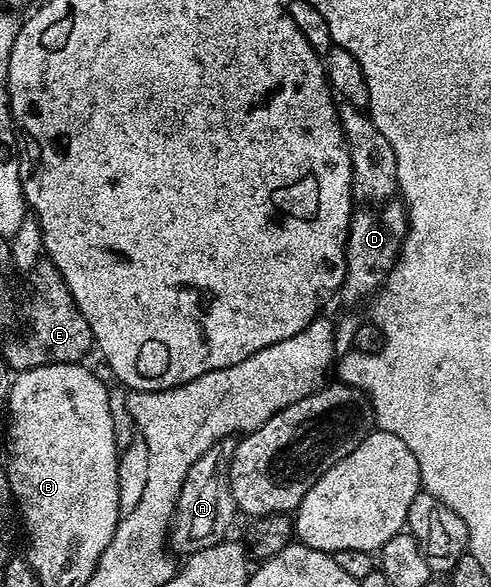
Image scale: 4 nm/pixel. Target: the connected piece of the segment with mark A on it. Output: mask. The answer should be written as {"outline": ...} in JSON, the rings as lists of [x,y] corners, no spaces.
{"outline":[[[219,444],[204,452],[200,460],[196,460],[196,464],[188,468],[188,476],[184,476],[184,484],[180,488],[180,496],[174,509],[174,527],[168,535],[169,545],[179,555],[182,553],[182,556],[189,556],[204,548],[212,548],[223,541],[225,534],[222,533],[234,522],[236,507],[230,495],[230,460],[226,448]]]}

